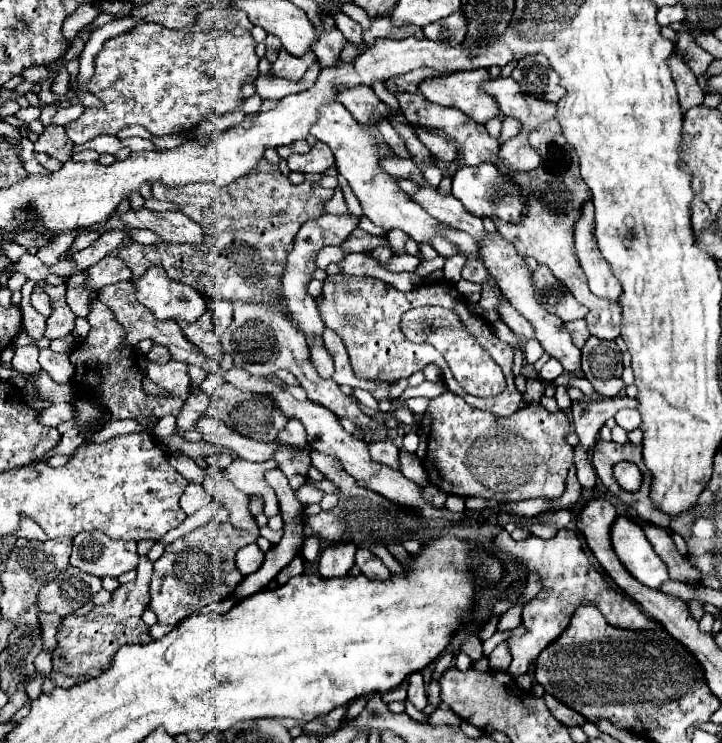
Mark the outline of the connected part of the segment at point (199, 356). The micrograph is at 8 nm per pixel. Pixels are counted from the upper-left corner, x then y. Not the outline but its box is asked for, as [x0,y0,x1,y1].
[98,280,208,370]

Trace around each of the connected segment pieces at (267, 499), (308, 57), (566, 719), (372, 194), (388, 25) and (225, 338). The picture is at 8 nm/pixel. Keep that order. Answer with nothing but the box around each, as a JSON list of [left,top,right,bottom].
[[224,456,280,518],[272,50,316,82],[544,694,586,726],[310,102,456,244],[364,16,424,46],[220,302,372,430]]

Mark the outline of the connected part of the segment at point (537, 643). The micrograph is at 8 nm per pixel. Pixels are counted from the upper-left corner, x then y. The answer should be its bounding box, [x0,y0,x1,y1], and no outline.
[494,530,660,676]

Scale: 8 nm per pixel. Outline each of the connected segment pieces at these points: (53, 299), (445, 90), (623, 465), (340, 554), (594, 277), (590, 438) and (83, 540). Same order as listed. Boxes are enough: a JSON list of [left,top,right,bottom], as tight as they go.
[[36,280,74,340],[420,68,500,124],[614,462,642,492],[318,544,354,578],[574,202,622,302],[572,398,638,450],[70,532,138,576]]

